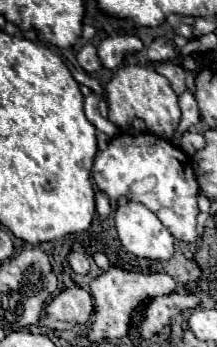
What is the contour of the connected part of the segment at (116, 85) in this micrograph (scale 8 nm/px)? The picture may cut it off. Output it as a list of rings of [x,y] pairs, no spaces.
[[[127,65],[121,67],[105,87],[105,97],[109,103],[107,119],[117,127],[129,127],[135,117],[141,117],[147,123],[147,129],[157,137],[171,139],[181,121],[181,109],[171,83],[159,75],[153,67]]]

